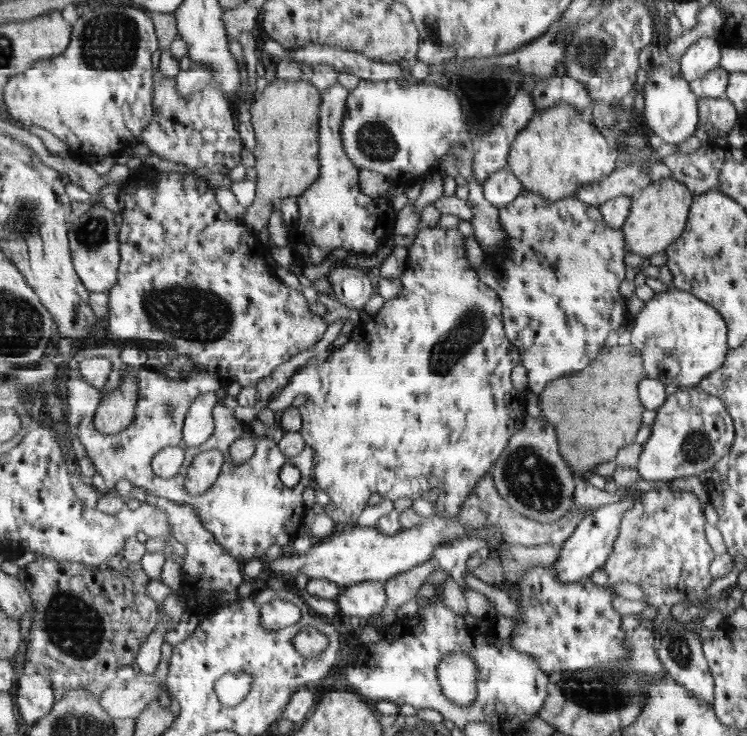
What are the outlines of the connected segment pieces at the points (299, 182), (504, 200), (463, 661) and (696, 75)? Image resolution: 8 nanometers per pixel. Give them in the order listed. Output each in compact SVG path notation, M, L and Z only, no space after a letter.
M310 80L301 82L275 81L268 84L263 92L255 96L252 103L252 123L256 132L257 147L252 150L256 156L257 172L257 196L253 204L247 208L243 217L243 224L255 232L263 230L270 224L273 217L273 206L278 206L285 198L298 198L307 192L319 178L321 172L320 164L320 124L322 122L322 90L317 88Z
M509 166L503 167L485 179L484 195L493 206L499 209L515 202L523 191L522 181L515 176Z
M465 652L445 655L437 667L445 695L457 705L469 707L477 701L477 661Z
M704 36L684 52L681 61L683 76L688 81L705 78L707 72L721 66L722 46L718 37Z

